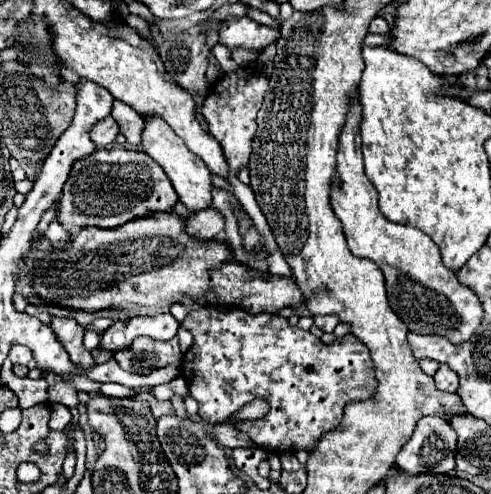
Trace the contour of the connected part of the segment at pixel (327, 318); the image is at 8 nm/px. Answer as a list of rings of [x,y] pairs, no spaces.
[[[323,315],[323,317],[315,317],[315,327],[319,327],[323,333],[333,333],[333,329],[337,327],[339,319],[335,319],[333,315]]]

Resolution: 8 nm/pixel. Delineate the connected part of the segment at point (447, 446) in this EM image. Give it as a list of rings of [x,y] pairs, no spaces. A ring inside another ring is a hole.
[[[423,417],[419,419],[413,437],[405,443],[405,447],[399,451],[395,469],[407,473],[407,475],[419,475],[419,473],[435,473],[435,475],[447,475],[455,469],[455,449],[457,449],[457,435],[451,429],[451,425],[441,417]]]

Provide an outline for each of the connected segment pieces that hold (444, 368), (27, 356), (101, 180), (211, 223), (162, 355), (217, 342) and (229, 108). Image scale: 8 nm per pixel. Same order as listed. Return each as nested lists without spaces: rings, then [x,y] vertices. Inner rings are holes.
[[[441,365],[441,367],[437,369],[437,373],[433,375],[433,379],[435,379],[435,387],[437,387],[439,391],[455,393],[457,387],[459,387],[459,377],[457,377],[455,371],[449,369],[449,365]]]
[[[13,345],[13,349],[9,351],[9,359],[11,359],[13,363],[27,365],[33,357],[31,357],[31,351],[29,351],[25,345]]]
[[[123,147],[101,149],[85,159],[75,161],[69,181],[63,187],[61,211],[57,215],[61,227],[77,233],[83,227],[95,225],[113,229],[137,217],[155,211],[171,211],[177,203],[177,193],[157,161],[143,151],[127,151]]]
[[[205,209],[205,211],[197,211],[187,219],[187,225],[183,227],[183,231],[191,237],[197,239],[213,239],[217,233],[223,231],[223,217],[217,209]]]
[[[137,337],[131,347],[113,355],[121,369],[137,375],[149,375],[153,369],[181,361],[177,339],[157,341],[151,337]]]
[[[199,307],[187,313],[181,323],[187,327],[195,343],[189,353],[183,355],[181,373],[189,381],[189,393],[199,403],[199,417],[209,423],[225,423],[239,411],[245,403],[253,399],[265,399],[271,409],[267,417],[257,421],[235,421],[235,427],[247,433],[259,447],[273,453],[293,453],[299,449],[313,451],[319,437],[331,431],[343,419],[343,409],[349,401],[363,401],[375,393],[375,371],[367,347],[353,335],[335,339],[335,343],[325,345],[309,331],[291,327],[287,319],[271,313],[249,315],[243,309],[221,309],[221,307]]]
[[[241,67],[237,71],[225,73],[215,83],[215,90],[209,91],[209,95],[207,95],[207,99],[205,99],[203,107],[201,107],[201,115],[203,115],[203,119],[209,125],[209,133],[221,143],[221,147],[225,151],[225,157],[227,157],[227,163],[229,163],[229,177],[227,179],[221,179],[221,177],[215,177],[213,175],[213,185],[215,185],[215,188],[231,191],[237,197],[239,203],[243,203],[243,209],[253,219],[255,229],[265,237],[265,243],[267,243],[267,249],[269,249],[269,259],[267,259],[269,261],[269,273],[271,275],[277,275],[277,277],[283,277],[283,275],[285,277],[291,277],[293,275],[291,273],[291,267],[283,259],[283,253],[279,251],[279,247],[275,243],[275,237],[271,235],[271,229],[267,227],[265,217],[257,209],[257,201],[255,201],[251,189],[237,179],[237,171],[241,167],[247,167],[247,163],[249,163],[249,155],[252,153],[253,137],[255,137],[255,129],[257,129],[255,115],[259,111],[259,105],[263,101],[263,95],[267,93],[267,83],[269,83],[269,77],[259,67]]]

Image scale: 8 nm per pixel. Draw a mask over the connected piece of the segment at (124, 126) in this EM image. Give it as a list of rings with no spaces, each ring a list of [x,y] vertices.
[[[115,101],[111,117],[115,117],[115,121],[121,127],[121,133],[127,137],[127,141],[131,145],[141,143],[141,133],[145,129],[145,121],[139,117],[139,113],[135,113],[129,105],[123,105],[123,101]]]

